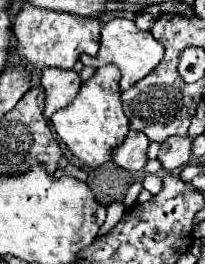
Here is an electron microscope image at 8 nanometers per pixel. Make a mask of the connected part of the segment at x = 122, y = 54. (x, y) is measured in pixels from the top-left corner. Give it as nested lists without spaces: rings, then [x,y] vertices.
[[[113,19],[109,23],[103,25],[101,29],[101,47],[97,57],[81,57],[81,63],[93,69],[99,69],[103,65],[117,65],[121,71],[121,91],[127,91],[131,85],[135,85],[139,79],[143,79],[145,75],[149,75],[163,57],[163,45],[159,41],[153,39],[153,35],[149,31],[141,31],[135,21],[129,19]]]

